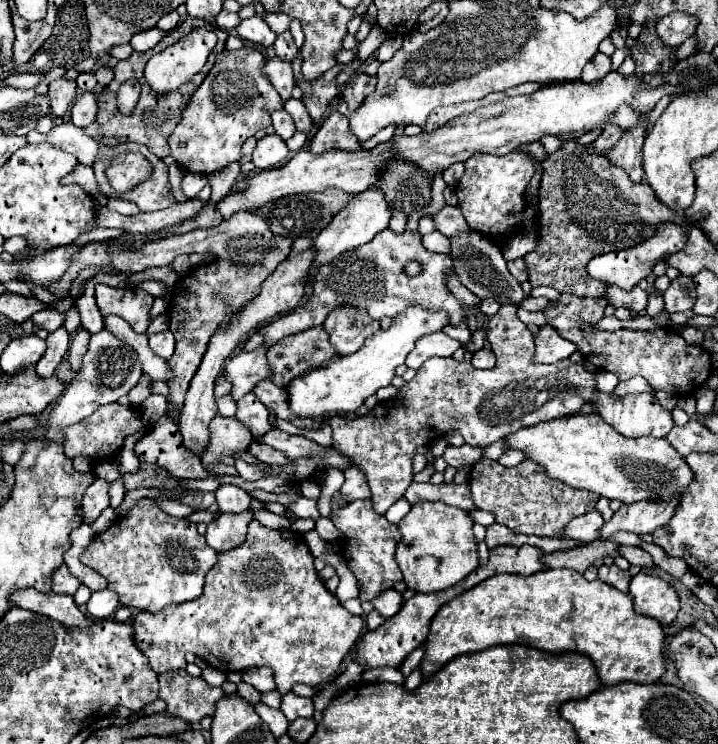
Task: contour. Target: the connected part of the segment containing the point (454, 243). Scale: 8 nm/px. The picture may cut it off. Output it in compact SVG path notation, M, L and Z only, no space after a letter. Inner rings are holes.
M475 230L453 236L451 238L451 254L455 260L455 272L461 280L461 284L467 286L475 296L479 296L479 298L493 296L501 306L503 304L521 306L523 300L527 298L527 294L521 290L519 282L509 274L507 262L503 258L499 246L493 240L489 240L487 236L475 232Z

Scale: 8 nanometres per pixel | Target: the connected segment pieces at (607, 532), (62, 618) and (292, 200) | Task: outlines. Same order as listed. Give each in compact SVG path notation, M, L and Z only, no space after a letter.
M671 500L667 506L661 506L657 502L639 502L621 506L609 522L605 522L599 530L599 540L607 540L613 534L625 530L633 534L653 534L655 528L661 528L667 524L667 520L673 516L677 502Z
M23 588L11 596L11 602L23 610L33 610L37 614L49 616L61 622L65 628L91 628L91 624L95 624L93 618L75 606L73 596L67 594L41 594L35 588Z
M325 190L325 192L309 192L309 194L295 194L295 196L283 196L281 200L275 200L255 214L267 218L271 230L279 236L287 236L291 240L295 238L315 238L327 224L331 224L331 218L339 212L351 200L351 194L341 192L341 190Z

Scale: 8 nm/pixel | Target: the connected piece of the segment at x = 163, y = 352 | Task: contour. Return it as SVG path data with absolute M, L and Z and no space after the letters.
M159 332L159 334L149 336L149 346L159 358L167 360L175 350L175 338L171 332Z

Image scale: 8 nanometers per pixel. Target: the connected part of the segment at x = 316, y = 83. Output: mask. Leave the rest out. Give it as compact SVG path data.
M297 54L297 58L293 60L293 72L295 72L295 80L299 82L299 88L303 90L305 98L303 104L313 120L313 124L321 124L323 118L327 118L327 106L331 104L331 100L337 96L337 92L333 92L333 80L337 78L337 74L347 68L339 64L335 68L331 68L329 72L325 72L321 78L313 80L313 82L305 82L303 74L301 74L301 56Z

